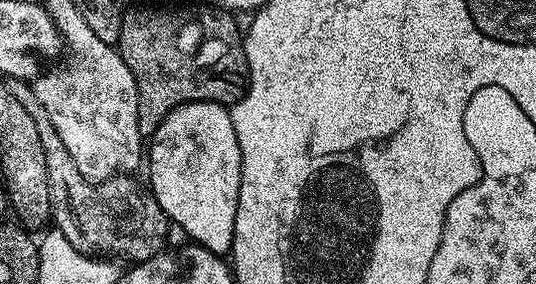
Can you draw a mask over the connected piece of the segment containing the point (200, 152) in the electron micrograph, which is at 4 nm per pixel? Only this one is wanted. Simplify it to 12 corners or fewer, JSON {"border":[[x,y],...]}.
{"border":[[179,105],[149,145],[150,196],[230,254],[241,191],[231,109]]}

